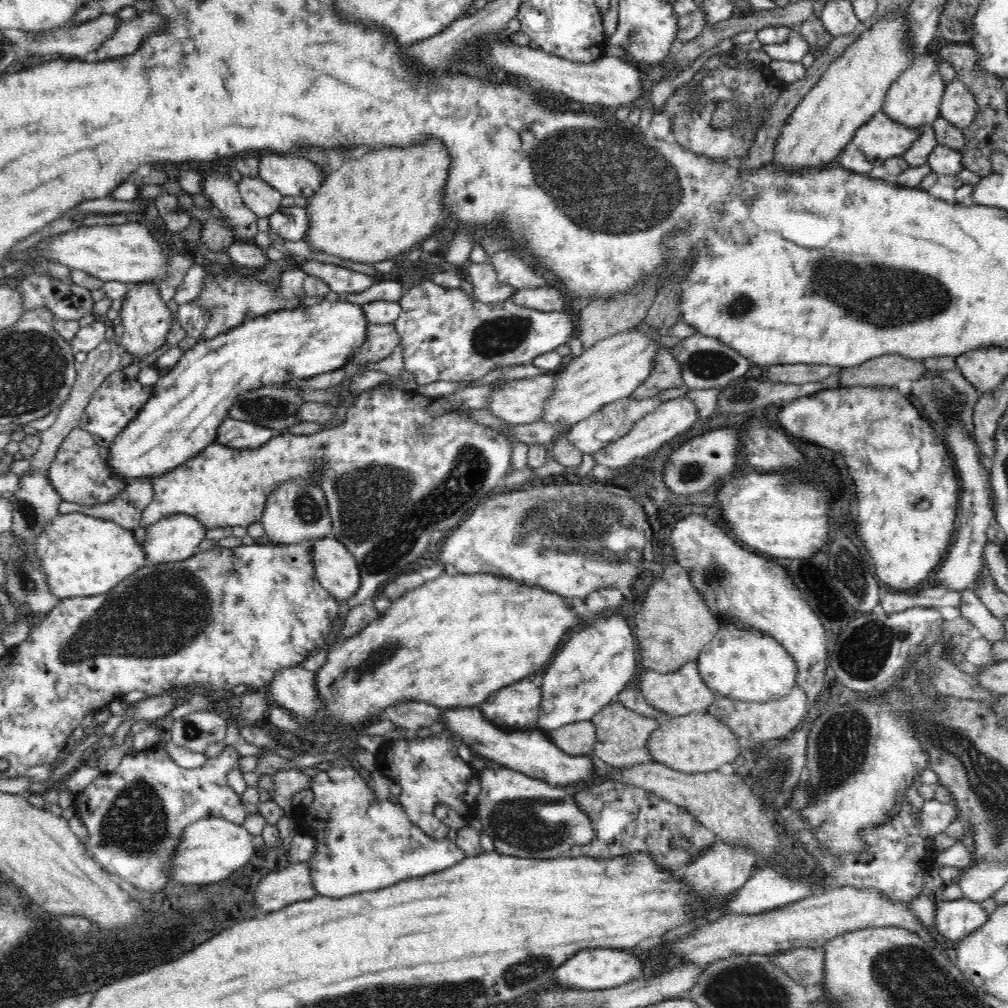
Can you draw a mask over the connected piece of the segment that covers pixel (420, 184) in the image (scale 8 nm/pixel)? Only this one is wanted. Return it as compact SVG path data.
M430 138L422 144L410 146L410 148L380 148L380 150L372 150L368 154L364 154L360 160L346 160L335 172L331 172L322 182L318 192L308 200L308 230L306 232L307 244L313 245L317 252L326 252L332 256L348 259L353 262L375 263L383 260L391 259L392 256L404 254L408 250L420 247L420 244L432 234L434 226L440 220L440 216L444 214L444 186L448 182L448 170L450 170L450 154L448 148L444 146L444 142L440 142L440 138Z

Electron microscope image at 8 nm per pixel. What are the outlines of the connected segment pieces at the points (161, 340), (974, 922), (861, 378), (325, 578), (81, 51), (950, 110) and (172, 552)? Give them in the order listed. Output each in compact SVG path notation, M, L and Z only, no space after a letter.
M154 282L136 283L126 292L119 314L124 325L124 332L119 343L122 349L134 356L135 363L143 364L148 354L156 352L165 344L166 336L172 328L172 312L160 297L160 291Z
M967 899L937 900L936 930L950 941L962 941L989 920L986 910L978 902Z
M888 354L880 358L872 358L870 362L864 362L860 366L844 368L844 372L838 372L840 386L890 386L902 380L918 380L922 378L926 367L922 359L908 359L898 354Z
M334 534L309 543L312 564L320 584L340 603L347 602L360 588L360 569L355 556Z
M102 14L102 16L82 24L62 26L43 32L6 31L6 37L7 42L15 46L15 51L21 51L25 56L30 56L30 54L42 54L42 56L60 54L82 59L89 52L98 50L104 40L112 38L112 34L118 30L120 24L122 24L122 20L116 15Z
M956 78L947 84L940 104L940 116L964 130L975 122L976 113L976 99L964 82Z
M168 514L151 524L143 543L146 560L152 564L178 562L198 552L208 529L187 514Z

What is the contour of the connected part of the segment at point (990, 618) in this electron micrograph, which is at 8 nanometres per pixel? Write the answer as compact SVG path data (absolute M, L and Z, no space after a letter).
M972 588L964 589L961 592L958 607L961 610L960 616L969 620L976 633L986 638L990 644L1004 640L1006 629L1002 623L1003 619L995 617Z

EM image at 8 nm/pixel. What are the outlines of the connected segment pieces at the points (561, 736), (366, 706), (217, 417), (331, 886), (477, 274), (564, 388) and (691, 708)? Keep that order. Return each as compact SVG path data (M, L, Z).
M590 720L572 722L556 730L548 730L552 742L569 755L588 755L596 742L596 725Z
M458 574L442 575L428 580L414 590L408 591L404 596L395 600L384 613L379 615L376 620L370 622L358 634L344 639L343 642L334 643L329 648L329 653L322 670L318 670L316 676L316 690L323 702L323 712L326 720L332 722L332 726L350 726L362 724L370 720L372 716L380 715L386 706L394 706L398 702L426 702L434 704L438 708L472 707L480 706L486 702L494 692L498 692L504 686L510 686L512 682L522 680L528 674L534 674L542 666L550 662L554 656L556 648L560 646L560 640L564 638L564 632L576 630L578 625L582 625L582 616L574 613L572 607L564 600L563 596L544 590L541 586L522 586L515 580L492 576L492 574Z
M329 297L304 308L272 311L247 320L214 338L198 341L183 352L171 369L162 373L153 386L148 402L109 447L110 469L127 484L133 479L151 480L179 468L190 458L201 454L204 448L216 443L220 424L228 417L228 412L240 396L262 387L283 386L291 381L318 376L322 372L332 372L351 362L366 340L367 324L360 305Z
M344 750L344 753L337 760L332 762L331 768L327 771L319 771L315 776L311 778L310 789L314 793L313 801L310 805L300 805L297 806L292 817L296 824L299 825L298 830L304 833L310 834L316 840L316 849L314 854L308 859L310 867L312 867L312 881L314 882L317 894L320 896L327 896L328 898L344 898L348 895L354 895L358 893L368 892L368 890L380 890L380 888L385 888L388 886L393 886L398 882L407 880L408 878L417 878L424 877L428 874L433 874L439 871L447 870L448 867L454 866L458 862L462 862L462 859L465 857L464 851L457 845L456 836L460 828L468 825L468 820L466 818L460 817L458 814L455 814L452 809L450 810L448 805L438 803L436 807L433 808L436 818L440 818L448 829L448 834L442 839L438 840L428 836L420 827L416 826L406 814L404 807L401 803L392 803L388 799L379 801L371 787L366 783L366 780L360 776L360 774L354 769L352 763L350 763L350 755L348 750Z
M489 258L485 263L469 262L466 270L472 283L472 293L476 300L484 303L495 303L508 300L514 296L516 289L509 284L502 284L497 279L496 269Z
M634 329L599 340L568 362L562 372L554 372L556 389L543 409L543 420L557 426L559 434L567 435L580 420L589 418L616 400L632 397L650 376L656 352L660 348L660 344L647 335L646 329Z
M697 660L684 663L678 670L666 674L645 669L640 678L640 691L648 704L665 713L665 718L704 713L716 698L716 693L704 684Z

